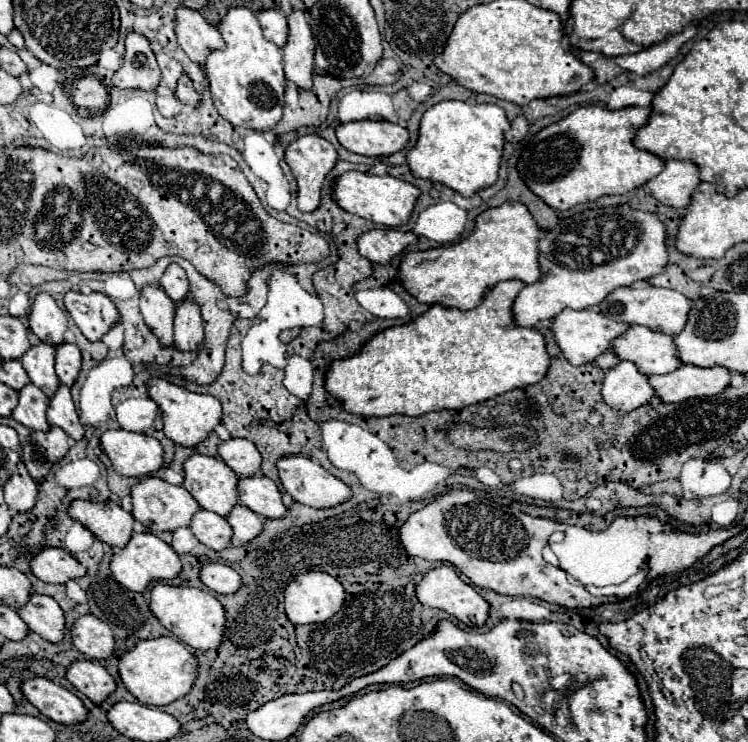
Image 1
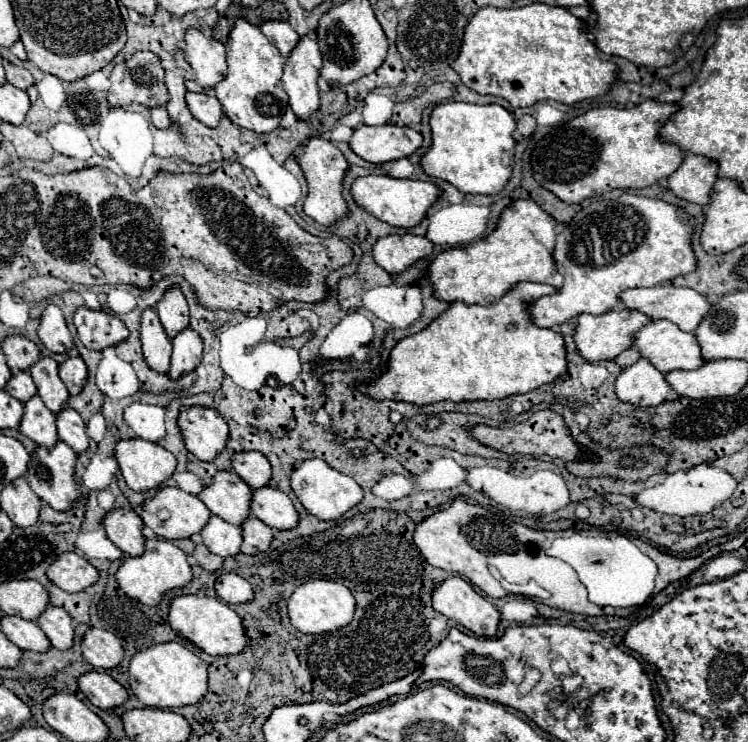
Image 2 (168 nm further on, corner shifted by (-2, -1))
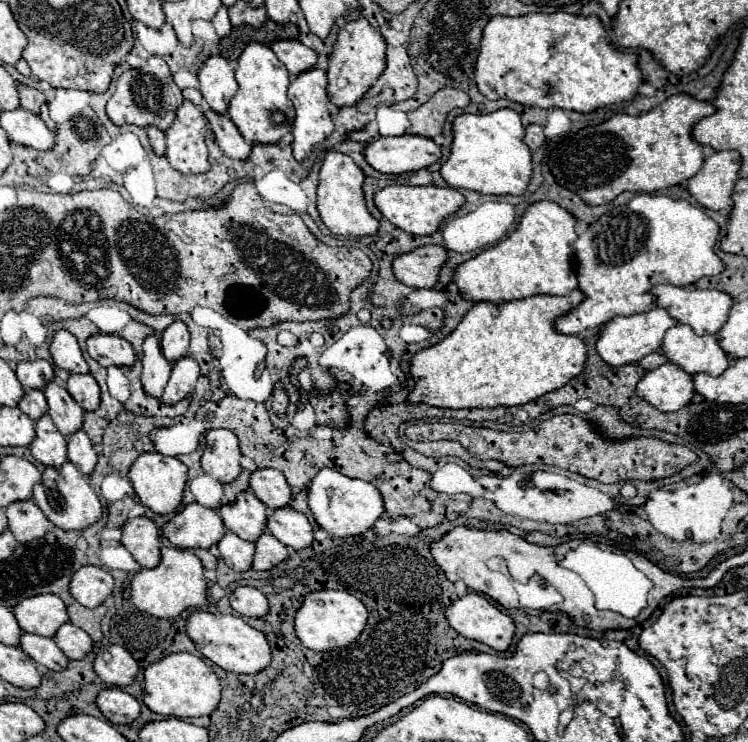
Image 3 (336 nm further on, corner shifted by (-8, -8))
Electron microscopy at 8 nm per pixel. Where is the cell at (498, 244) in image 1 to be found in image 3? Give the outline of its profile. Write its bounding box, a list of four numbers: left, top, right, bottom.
[453,200,577,306]

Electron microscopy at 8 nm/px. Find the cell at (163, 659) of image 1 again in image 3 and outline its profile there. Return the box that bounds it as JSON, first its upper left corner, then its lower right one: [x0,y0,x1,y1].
[143,652,221,718]

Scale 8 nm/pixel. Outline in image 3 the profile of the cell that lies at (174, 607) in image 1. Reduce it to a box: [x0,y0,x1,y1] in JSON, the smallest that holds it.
[187,610,271,674]

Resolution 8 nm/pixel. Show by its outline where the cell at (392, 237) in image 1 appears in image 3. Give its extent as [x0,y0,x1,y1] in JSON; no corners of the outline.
[393,246,447,288]

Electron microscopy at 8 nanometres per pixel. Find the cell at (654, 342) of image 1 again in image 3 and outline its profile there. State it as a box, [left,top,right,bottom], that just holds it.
[661,324,729,376]

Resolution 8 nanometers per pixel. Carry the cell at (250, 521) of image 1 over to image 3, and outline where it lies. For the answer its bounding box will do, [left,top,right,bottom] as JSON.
[253,532,289,570]

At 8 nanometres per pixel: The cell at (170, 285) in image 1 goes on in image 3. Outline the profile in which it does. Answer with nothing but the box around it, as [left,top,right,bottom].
[161,320,189,364]

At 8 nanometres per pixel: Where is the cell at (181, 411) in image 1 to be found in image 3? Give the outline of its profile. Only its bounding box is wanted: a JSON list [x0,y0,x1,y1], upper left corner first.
[201,430,241,482]

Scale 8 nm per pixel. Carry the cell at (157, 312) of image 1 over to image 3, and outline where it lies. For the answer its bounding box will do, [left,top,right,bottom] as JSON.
[141,334,171,398]

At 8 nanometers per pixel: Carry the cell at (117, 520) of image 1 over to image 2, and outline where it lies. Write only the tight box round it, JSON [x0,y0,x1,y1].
[103,509,145,557]

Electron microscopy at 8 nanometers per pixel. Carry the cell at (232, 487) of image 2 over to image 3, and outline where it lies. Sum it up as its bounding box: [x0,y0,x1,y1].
[219,490,267,542]

